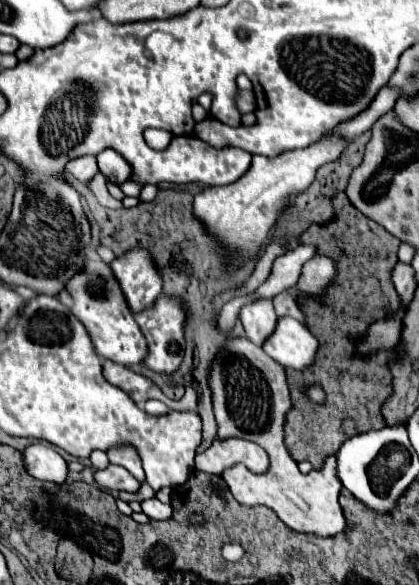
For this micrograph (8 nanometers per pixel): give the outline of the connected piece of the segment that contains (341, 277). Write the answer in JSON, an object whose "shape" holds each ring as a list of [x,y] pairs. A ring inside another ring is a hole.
{"shape":[[[345,193],[335,195],[331,205],[335,211],[333,221],[329,225],[311,225],[299,237],[301,245],[313,245],[317,255],[327,255],[337,267],[333,283],[325,289],[323,297],[299,299],[299,309],[305,315],[309,331],[319,341],[319,351],[315,355],[315,363],[311,363],[307,371],[285,371],[293,401],[285,419],[285,445],[307,449],[307,461],[311,465],[323,465],[325,457],[337,453],[349,437],[383,427],[381,405],[391,395],[387,363],[397,355],[397,349],[393,349],[359,357],[355,351],[357,341],[351,339],[361,337],[369,323],[399,311],[399,297],[391,283],[399,239],[369,217],[361,215],[349,203]],[[305,381],[321,381],[321,387],[327,393],[325,403],[311,403],[303,395]]]}

